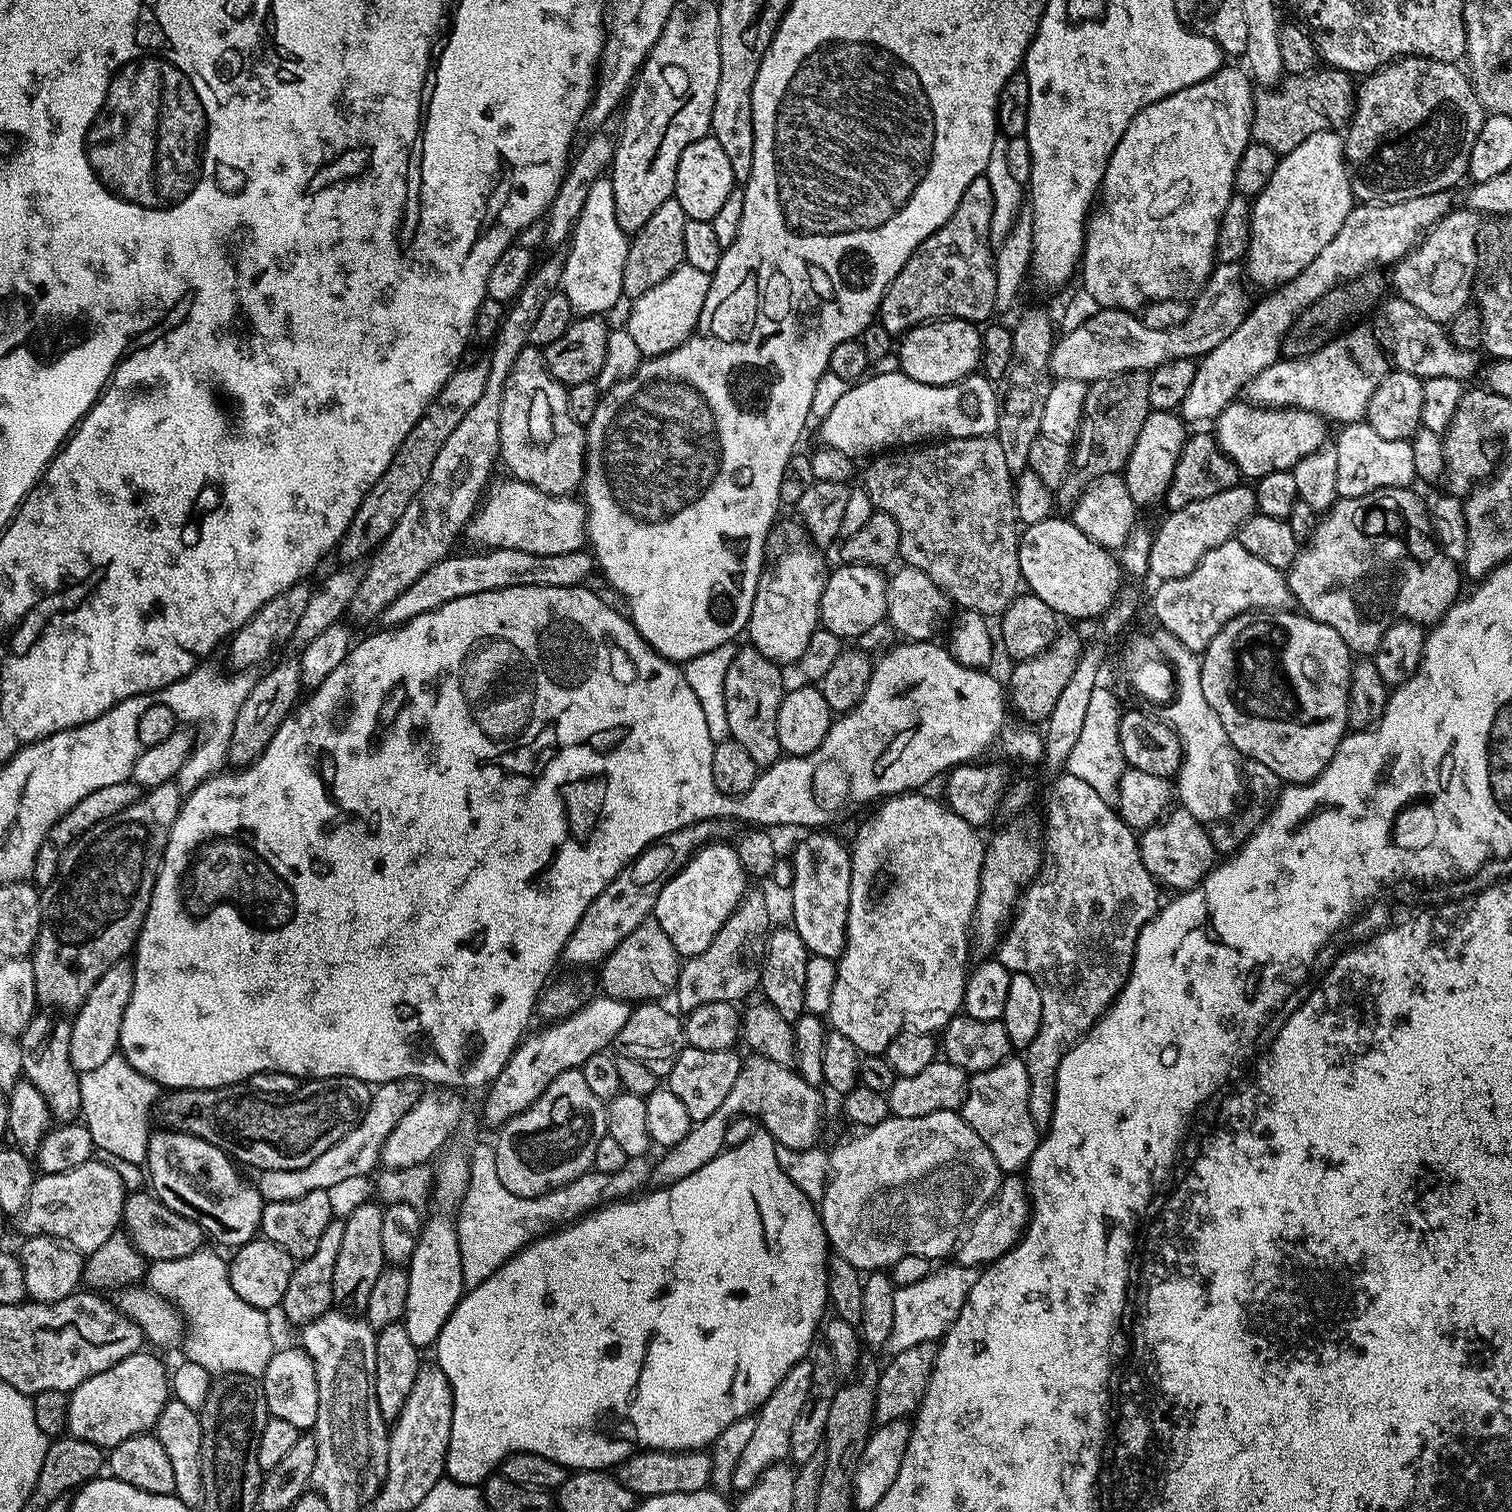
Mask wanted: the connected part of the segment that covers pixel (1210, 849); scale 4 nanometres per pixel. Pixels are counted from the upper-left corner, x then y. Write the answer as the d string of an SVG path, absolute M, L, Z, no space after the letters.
M1183 810L1171 812L1139 833L1140 860L1152 879L1163 887L1165 884L1168 888L1176 888L1172 890L1191 890L1212 871L1218 853L1208 837L1208 828L1201 821Z

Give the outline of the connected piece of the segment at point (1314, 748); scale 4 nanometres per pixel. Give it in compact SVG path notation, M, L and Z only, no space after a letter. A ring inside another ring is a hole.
M1299 611L1244 612L1226 622L1202 654L1202 694L1206 694L1206 702L1214 706L1214 714L1218 714L1222 726L1226 726L1226 734L1230 734L1230 742L1241 757L1270 766L1270 770L1289 785L1308 784L1322 774L1349 731L1348 691L1353 663L1353 653L1338 630Z

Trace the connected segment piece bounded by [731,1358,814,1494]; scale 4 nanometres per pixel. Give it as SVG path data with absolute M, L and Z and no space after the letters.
M805 1358L791 1368L786 1378L782 1378L782 1382L778 1382L774 1394L770 1394L770 1398L766 1398L766 1402L758 1410L754 1434L751 1435L738 1464L733 1468L731 1487L737 1493L750 1491L771 1464L779 1464L789 1459L790 1430L794 1430L794 1418L801 1412L802 1405L806 1402L806 1394L810 1394L810 1378L814 1378L812 1361Z

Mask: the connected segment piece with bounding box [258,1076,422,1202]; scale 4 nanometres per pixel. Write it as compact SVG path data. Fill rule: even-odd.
M410 1076L375 1085L372 1101L360 1123L356 1124L354 1130L350 1130L350 1134L343 1136L337 1144L330 1146L326 1154L318 1154L318 1158L314 1158L310 1166L298 1170L270 1170L259 1173L258 1187L261 1200L286 1202L294 1198L302 1198L302 1194L310 1190L327 1192L328 1188L343 1182L345 1178L368 1176L371 1168L381 1163L380 1152L384 1149L390 1130L394 1130L394 1126L402 1122L402 1114L406 1114L406 1110L410 1110L410 1106L418 1102L421 1091L421 1081Z

